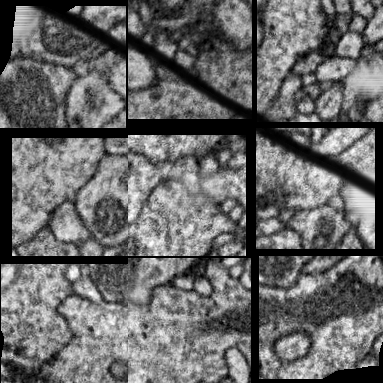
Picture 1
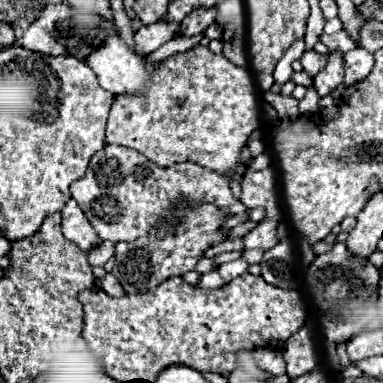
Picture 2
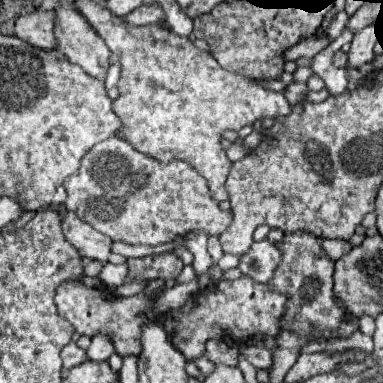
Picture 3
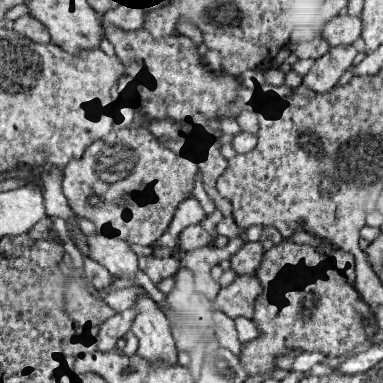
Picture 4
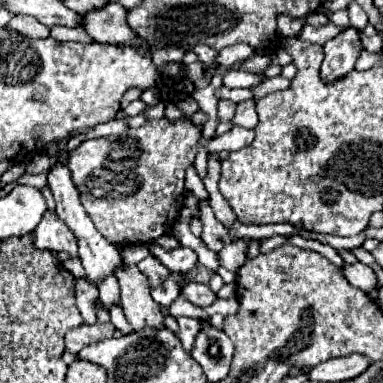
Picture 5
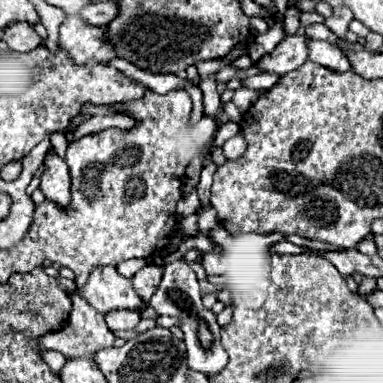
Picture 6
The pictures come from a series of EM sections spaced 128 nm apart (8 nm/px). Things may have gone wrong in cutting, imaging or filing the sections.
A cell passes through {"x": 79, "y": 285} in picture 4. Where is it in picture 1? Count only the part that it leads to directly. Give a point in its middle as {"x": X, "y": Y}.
{"x": 177, "y": 340}

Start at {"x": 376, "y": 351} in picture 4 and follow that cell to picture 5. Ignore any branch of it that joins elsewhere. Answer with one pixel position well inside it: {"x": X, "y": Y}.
{"x": 347, "y": 368}

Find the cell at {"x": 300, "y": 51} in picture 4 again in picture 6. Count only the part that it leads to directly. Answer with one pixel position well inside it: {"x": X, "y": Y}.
{"x": 324, "y": 127}

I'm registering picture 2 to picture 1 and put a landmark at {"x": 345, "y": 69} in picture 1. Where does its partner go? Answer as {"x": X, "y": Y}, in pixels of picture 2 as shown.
{"x": 332, "y": 65}

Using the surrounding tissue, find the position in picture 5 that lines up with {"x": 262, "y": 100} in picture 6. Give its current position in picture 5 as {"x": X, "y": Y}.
{"x": 268, "y": 90}

